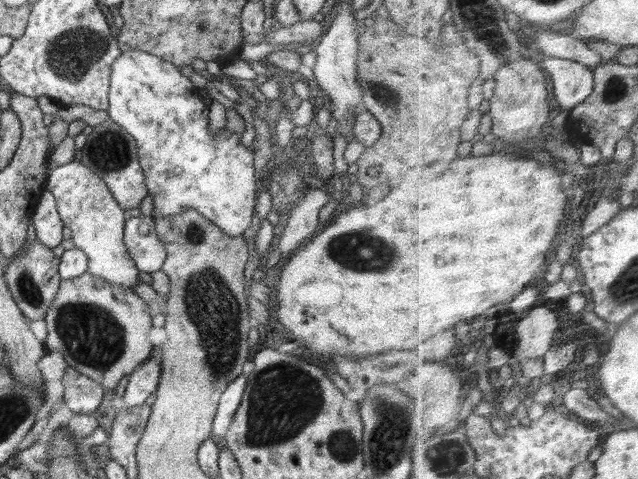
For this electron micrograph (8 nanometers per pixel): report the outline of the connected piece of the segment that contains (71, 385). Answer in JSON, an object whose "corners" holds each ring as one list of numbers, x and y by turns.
{"corners":[[71,367,64,372,63,402,72,413,94,414,103,400,104,389,100,384,80,374]]}

